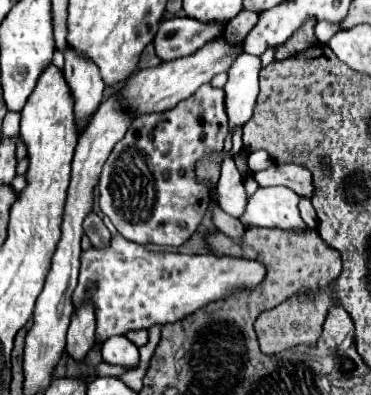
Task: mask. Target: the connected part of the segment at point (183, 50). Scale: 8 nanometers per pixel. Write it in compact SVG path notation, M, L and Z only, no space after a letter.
M170 18L160 24L160 30L154 38L156 56L162 62L190 56L200 50L204 44L214 40L224 32L220 24L202 24L194 18Z

